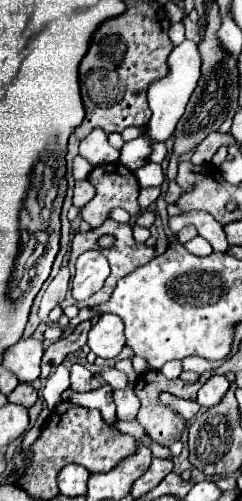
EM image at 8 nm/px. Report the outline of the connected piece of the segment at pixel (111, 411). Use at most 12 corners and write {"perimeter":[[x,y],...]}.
{"perimeter":[[102,385],[78,393],[67,389],[62,401],[98,407],[102,419],[116,429],[113,389]]}

